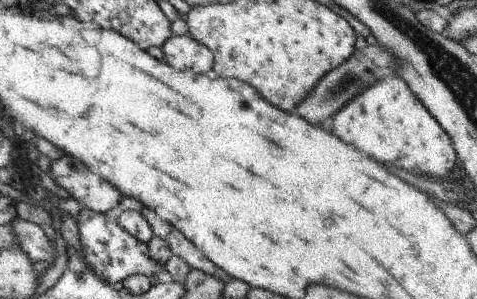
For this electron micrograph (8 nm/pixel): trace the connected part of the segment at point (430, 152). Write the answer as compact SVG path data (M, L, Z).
M384 76L350 98L327 123L332 135L354 145L362 153L376 155L378 161L405 169L444 178L458 165L448 134L416 99L400 76Z

